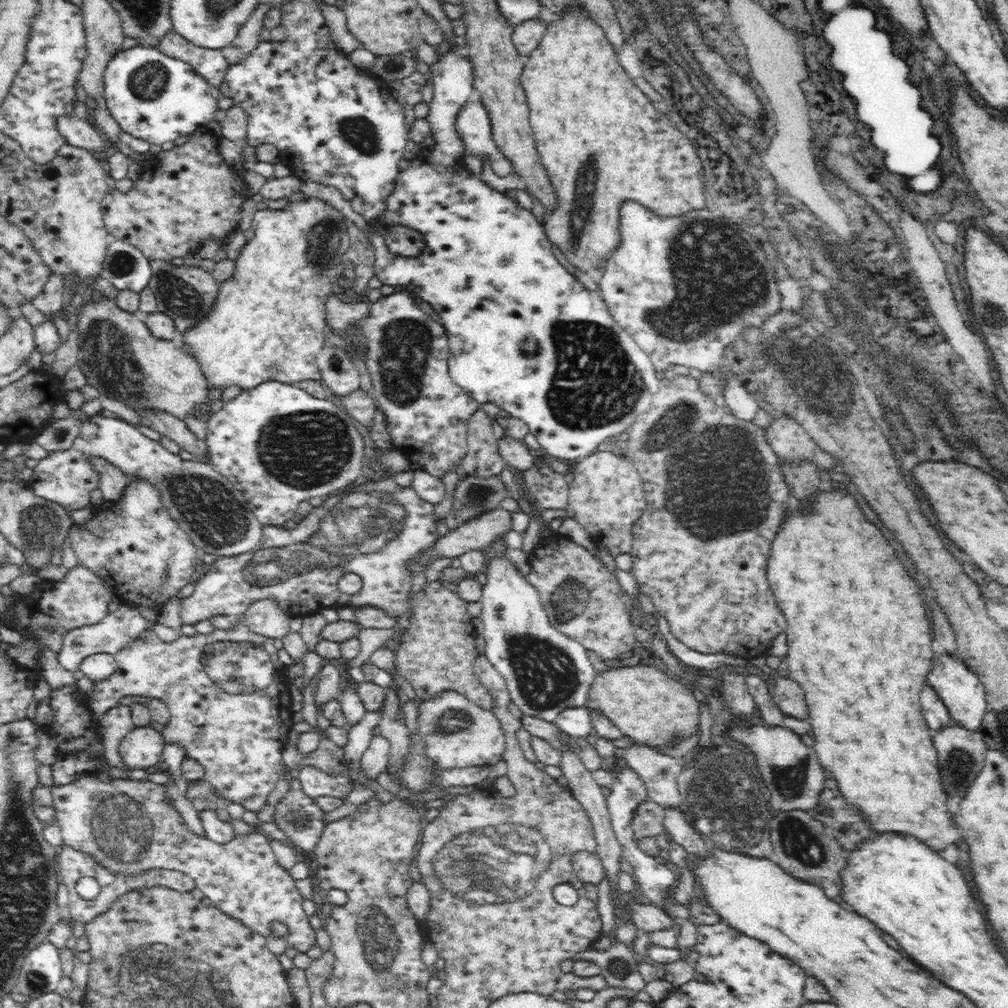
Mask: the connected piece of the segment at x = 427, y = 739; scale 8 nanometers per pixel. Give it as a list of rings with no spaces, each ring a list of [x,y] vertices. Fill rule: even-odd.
[[[444,691],[444,692],[440,692],[439,695],[434,695],[433,698],[430,699],[424,699],[422,700],[422,702],[420,702],[419,706],[418,706],[418,720],[417,720],[418,724],[417,724],[417,729],[415,731],[415,733],[413,732],[409,732],[408,734],[408,739],[410,739],[410,746],[409,746],[409,750],[408,750],[408,754],[407,754],[407,758],[406,758],[406,762],[404,762],[402,764],[402,770],[400,771],[398,775],[392,775],[392,773],[390,773],[390,776],[400,776],[400,780],[402,780],[404,782],[404,785],[402,785],[403,787],[407,788],[410,790],[410,792],[412,793],[420,793],[420,792],[426,792],[428,790],[430,791],[434,791],[440,788],[440,781],[438,781],[438,776],[440,776],[440,772],[444,772],[444,770],[452,770],[452,769],[457,769],[457,768],[468,768],[471,766],[484,766],[484,765],[493,765],[495,762],[497,763],[498,761],[500,761],[501,757],[503,756],[503,752],[505,751],[506,745],[507,745],[507,741],[505,740],[505,734],[503,733],[502,727],[501,727],[501,723],[497,720],[497,717],[495,716],[495,714],[493,712],[488,711],[487,709],[482,709],[480,708],[479,705],[473,704],[470,700],[467,700],[467,698],[463,695],[460,694],[459,692],[456,691]]]

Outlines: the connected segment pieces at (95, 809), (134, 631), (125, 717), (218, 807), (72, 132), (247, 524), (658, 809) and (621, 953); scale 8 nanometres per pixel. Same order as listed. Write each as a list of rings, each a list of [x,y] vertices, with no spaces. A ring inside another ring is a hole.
[[[89,777],[52,787],[62,845],[92,855],[113,874],[183,872],[194,878],[193,883],[208,898],[208,904],[240,920],[249,930],[266,936],[272,952],[282,954],[288,946],[298,953],[310,950],[315,945],[316,930],[311,928],[309,916],[302,909],[303,896],[300,888],[296,888],[292,872],[272,853],[272,838],[260,826],[250,827],[244,836],[235,836],[226,844],[197,837],[184,823],[176,800],[168,796],[168,788],[164,785],[153,784],[150,780],[102,781]],[[273,922],[285,925],[287,935],[274,935],[270,928]]]
[[[131,604],[114,607],[98,624],[68,631],[64,635],[64,644],[62,644],[62,650],[58,653],[58,661],[60,661],[62,667],[74,673],[79,670],[79,665],[86,658],[106,654],[114,656],[121,649],[124,649],[130,641],[134,641],[140,637],[141,633],[149,629],[153,630],[156,624],[158,624],[156,619],[152,621],[142,617],[142,614],[138,613],[135,606]]]
[[[118,706],[108,710],[98,721],[98,732],[104,745],[104,756],[108,764],[128,771],[119,751],[122,739],[135,727],[131,720],[131,711],[128,706]]]
[[[202,779],[190,782],[184,796],[195,804],[197,814],[204,811],[214,811],[216,819],[230,823],[230,825],[233,824],[233,819],[228,813],[229,802],[216,792],[208,781]]]
[[[56,116],[55,129],[72,146],[93,151],[99,157],[112,153],[106,150],[107,144],[104,135],[92,126],[90,120],[76,116]]]
[[[106,413],[82,417],[81,421],[81,431],[72,448],[48,451],[48,456],[34,467],[26,485],[38,496],[72,511],[91,507],[90,492],[99,488],[99,473],[93,461],[100,458],[118,467],[125,475],[147,480],[156,486],[170,516],[192,539],[202,557],[243,555],[260,542],[264,525],[254,516],[242,492],[210,462],[170,453],[158,441],[146,438],[137,426]]]
[[[646,800],[635,810],[632,819],[632,839],[638,841],[641,838],[656,837],[666,832],[663,825],[665,819],[665,807],[652,800]]]
[[[614,942],[606,951],[596,951],[593,948],[581,952],[573,958],[588,960],[601,968],[601,978],[606,987],[621,987],[629,993],[642,990],[645,984],[638,971],[639,960],[632,947]]]

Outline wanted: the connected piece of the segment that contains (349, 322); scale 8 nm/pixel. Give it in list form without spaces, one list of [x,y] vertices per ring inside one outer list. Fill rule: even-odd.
[[[332,292],[328,295],[328,304],[326,304],[328,326],[332,326],[336,332],[344,332],[346,328],[353,330],[355,322],[361,322],[369,315],[368,306],[366,302],[351,304],[346,298],[337,298],[337,296]]]

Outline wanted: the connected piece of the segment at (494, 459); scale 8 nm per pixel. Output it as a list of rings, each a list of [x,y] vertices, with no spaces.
[[[478,409],[467,423],[468,450],[461,460],[461,472],[480,478],[500,475],[508,464],[499,453],[499,441],[492,431],[492,421],[483,409]]]

